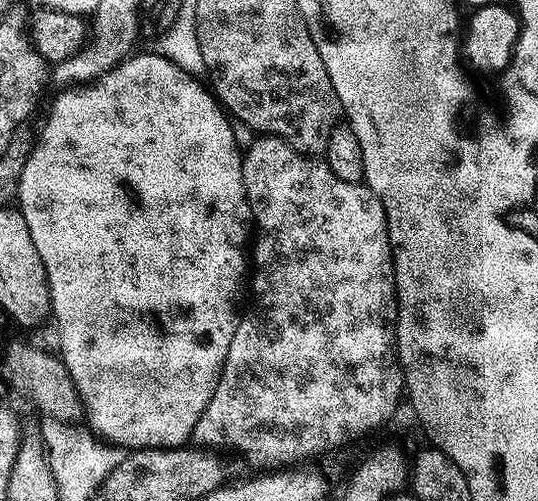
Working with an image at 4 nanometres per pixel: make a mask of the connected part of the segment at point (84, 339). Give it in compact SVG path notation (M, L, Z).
M159 52L153 54L133 53L131 56L119 62L113 70L106 72L101 78L95 82L85 85L78 90L68 90L64 92L64 96L55 104L52 116L48 123L44 126L44 131L40 134L40 139L36 142L36 147L32 150L32 155L29 158L23 159L24 167L22 168L22 180L20 181L20 192L18 195L18 209L20 214L26 220L26 228L30 228L30 236L34 239L34 248L38 248L38 256L42 256L42 264L46 268L46 276L48 277L48 291L52 297L52 312L51 317L56 318L56 330L60 333L60 350L58 356L64 362L64 366L70 372L70 376L74 380L76 390L80 393L80 400L84 404L84 413L86 422L89 427L104 442L113 446L119 446L125 451L131 452L134 450L170 450L177 446L183 446L189 441L194 432L194 428L198 424L198 420L202 416L202 412L206 412L206 404L210 404L210 396L214 396L214 388L218 388L218 380L220 373L224 367L226 360L226 352L230 352L230 340L234 340L234 332L238 328L242 317L241 307L236 307L240 302L240 289L245 289L246 279L250 274L250 258L243 254L243 250L250 246L250 227L253 225L252 209L248 203L246 196L246 188L244 182L240 178L242 174L242 148L236 143L236 137L232 131L233 123L230 121L229 115L218 111L218 99L207 85L200 83L201 79L195 74L187 74L182 68L178 68L178 64L171 62L169 58L165 58Z

